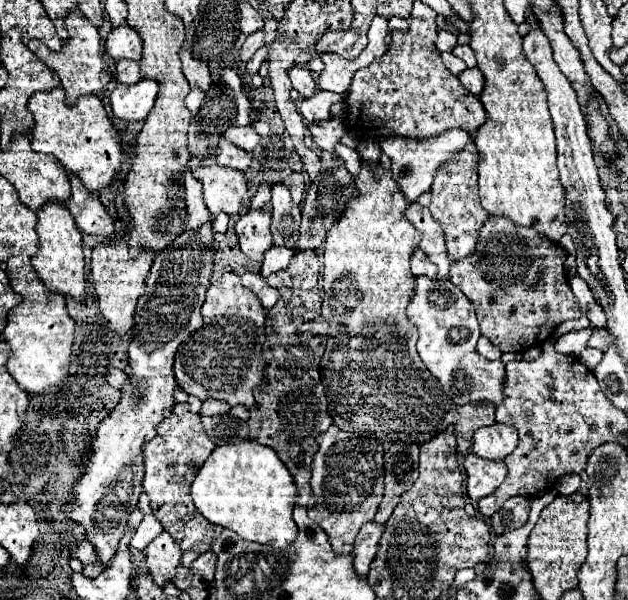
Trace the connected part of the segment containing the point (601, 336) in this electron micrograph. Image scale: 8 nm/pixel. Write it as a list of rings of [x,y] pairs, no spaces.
[[[593,329],[587,347],[595,347],[595,349],[605,351],[609,347],[607,343],[609,343],[609,331],[605,331],[605,329]]]

